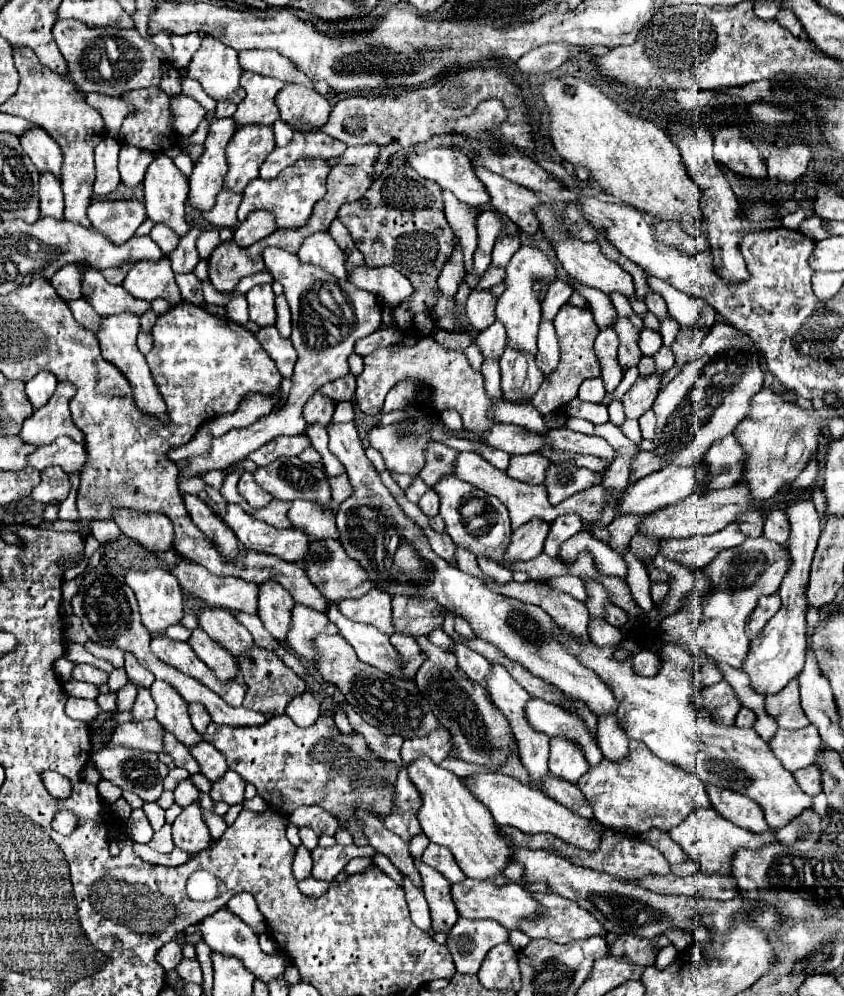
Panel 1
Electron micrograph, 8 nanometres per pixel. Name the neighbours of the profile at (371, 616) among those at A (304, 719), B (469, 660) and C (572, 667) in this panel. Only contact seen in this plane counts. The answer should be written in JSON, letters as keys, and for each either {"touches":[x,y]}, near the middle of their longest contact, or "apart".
{"A":"apart","B":"apart","C":{"touches":[384,592]}}

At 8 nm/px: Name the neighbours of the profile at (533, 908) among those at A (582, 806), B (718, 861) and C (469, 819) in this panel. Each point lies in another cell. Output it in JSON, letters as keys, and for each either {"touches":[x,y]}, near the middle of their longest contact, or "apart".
{"A":"apart","B":"apart","C":{"touches":[487,879]}}

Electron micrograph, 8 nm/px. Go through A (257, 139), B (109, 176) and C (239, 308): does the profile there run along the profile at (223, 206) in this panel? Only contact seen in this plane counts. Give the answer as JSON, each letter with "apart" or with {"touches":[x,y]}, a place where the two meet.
{"A":{"touches":[232,190]},"B":"apart","C":"apart"}

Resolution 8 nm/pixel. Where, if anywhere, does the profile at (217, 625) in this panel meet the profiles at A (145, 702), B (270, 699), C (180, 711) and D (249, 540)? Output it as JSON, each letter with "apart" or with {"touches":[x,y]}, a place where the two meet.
{"A":"apart","B":{"touches":[246,652]},"C":"apart","D":"apart"}

